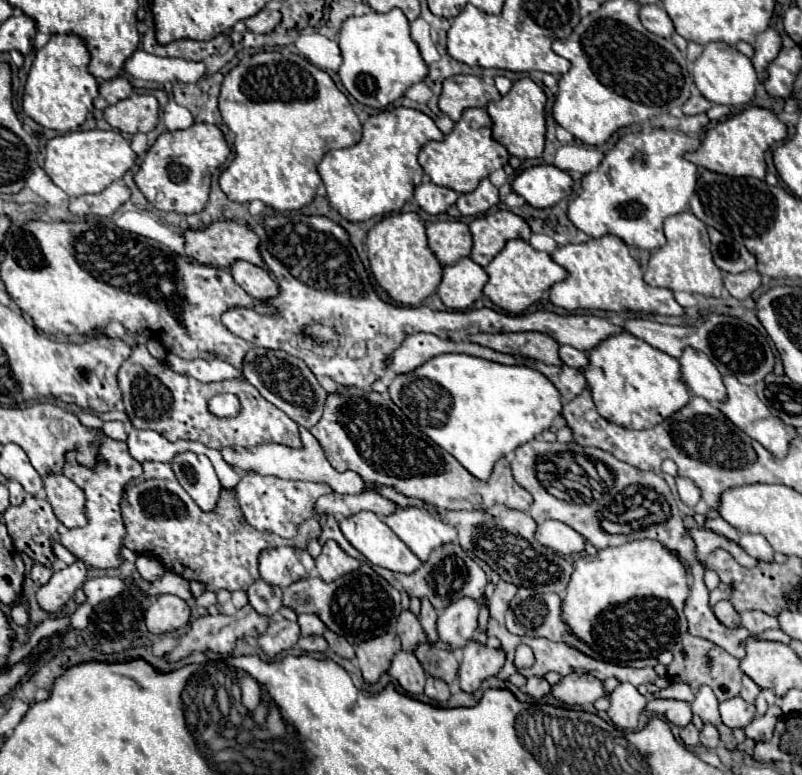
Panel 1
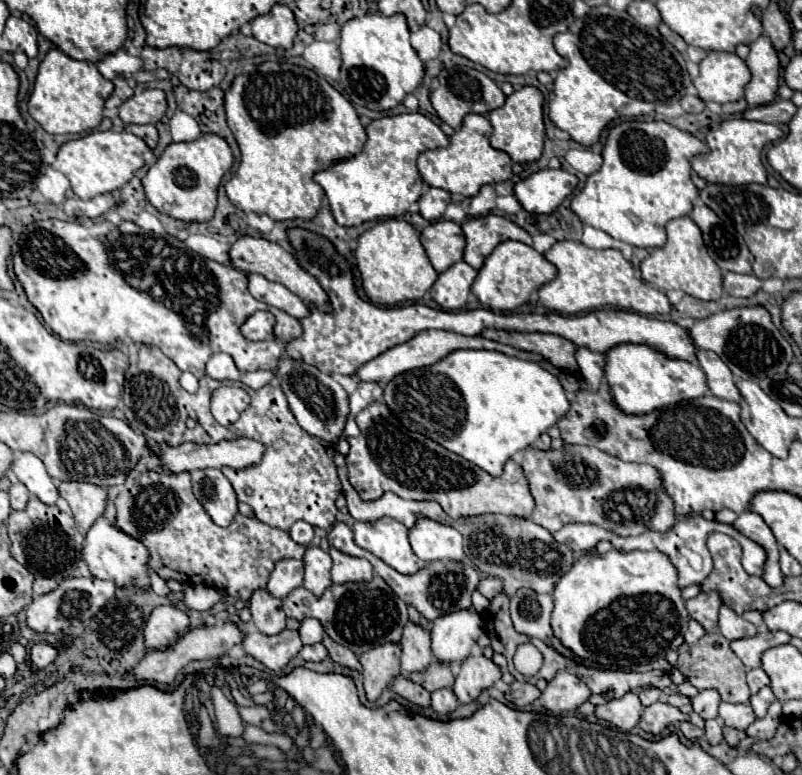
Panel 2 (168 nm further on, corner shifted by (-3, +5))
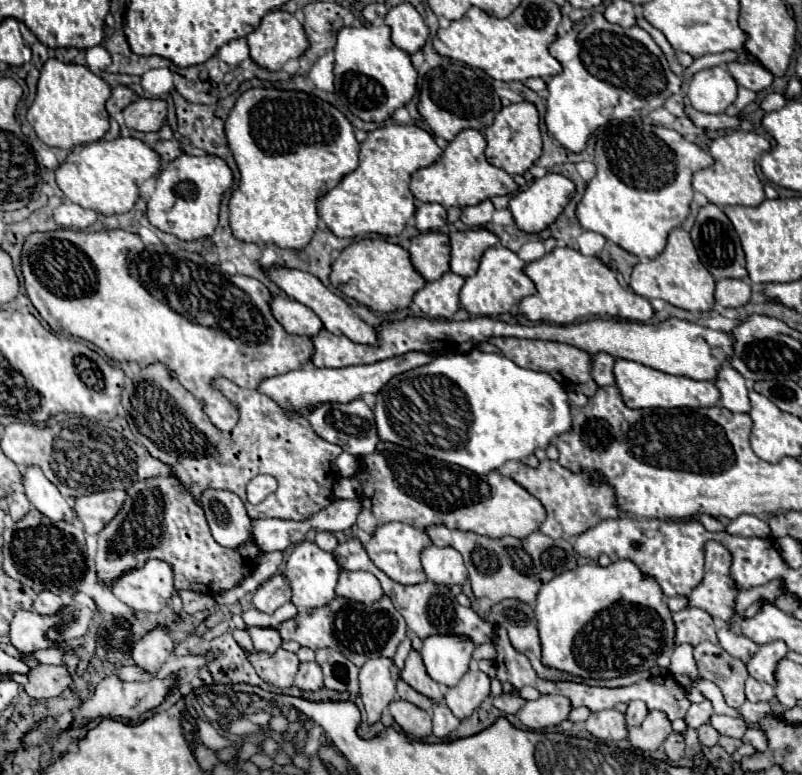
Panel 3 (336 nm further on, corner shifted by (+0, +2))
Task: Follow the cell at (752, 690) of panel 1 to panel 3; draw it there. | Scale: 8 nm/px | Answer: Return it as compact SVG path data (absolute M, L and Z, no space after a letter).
M747 678L745 682L745 694L747 694L747 700L773 700L775 698L775 692L773 692L773 686L767 684L767 682L757 682L755 678Z

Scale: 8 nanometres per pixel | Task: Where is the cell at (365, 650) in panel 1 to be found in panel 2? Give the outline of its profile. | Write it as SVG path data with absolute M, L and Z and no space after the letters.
M384 643L380 647L372 647L364 655L360 655L360 663L364 667L364 689L368 701L376 701L382 691L400 675L400 645Z

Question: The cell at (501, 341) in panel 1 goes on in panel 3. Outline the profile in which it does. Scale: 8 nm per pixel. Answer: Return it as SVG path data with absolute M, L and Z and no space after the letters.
M489 338L487 342L495 344L507 358L511 358L515 364L551 374L559 384L565 384L563 388L571 388L577 392L583 392L585 396L593 396L597 392L597 384L593 382L589 368L591 368L591 356L585 350L579 350L569 344L561 342L545 342L545 340L519 340L519 338Z

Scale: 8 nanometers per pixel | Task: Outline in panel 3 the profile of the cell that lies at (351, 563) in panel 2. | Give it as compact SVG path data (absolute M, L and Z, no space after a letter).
M339 570L335 594L349 600L361 600L363 604L373 604L373 600L379 600L383 596L383 590L379 580L371 572Z

